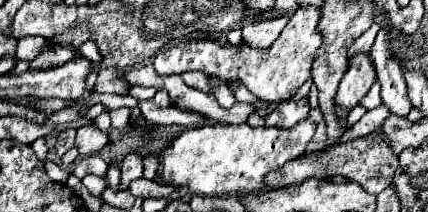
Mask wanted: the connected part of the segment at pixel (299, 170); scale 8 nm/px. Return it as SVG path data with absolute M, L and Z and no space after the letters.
M370 134L364 138L350 140L342 146L332 146L328 148L328 152L322 150L314 154L304 154L298 160L290 160L284 168L280 168L280 172L270 172L270 176L266 176L266 184L268 188L294 188L294 184L302 184L302 180L310 178L324 180L330 176L348 176L350 180L362 184L366 192L380 194L384 188L390 186L396 166L398 156L392 154L392 150L386 144L382 144L382 140L376 134Z

